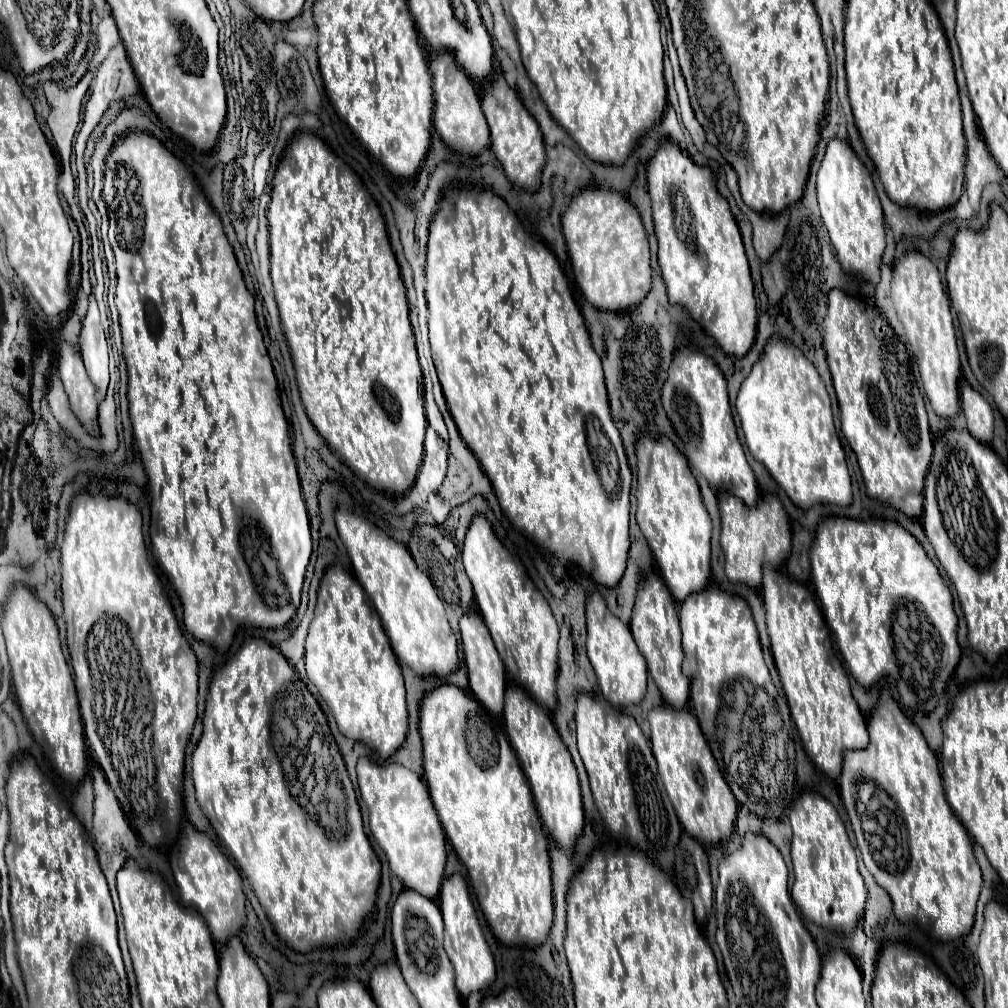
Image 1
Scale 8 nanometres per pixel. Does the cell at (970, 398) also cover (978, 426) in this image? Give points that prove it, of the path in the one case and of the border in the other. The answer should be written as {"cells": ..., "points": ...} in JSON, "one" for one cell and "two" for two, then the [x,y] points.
{"cells":"one","points":[[971,412]]}

